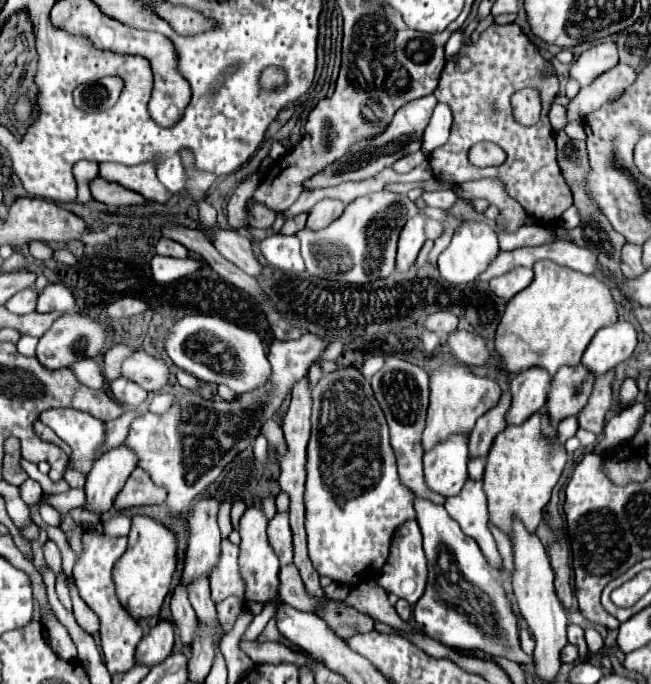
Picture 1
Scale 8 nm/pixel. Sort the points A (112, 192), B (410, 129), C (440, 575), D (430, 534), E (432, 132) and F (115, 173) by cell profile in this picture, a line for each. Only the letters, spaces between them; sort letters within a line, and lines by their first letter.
A
B
C D
E
F

